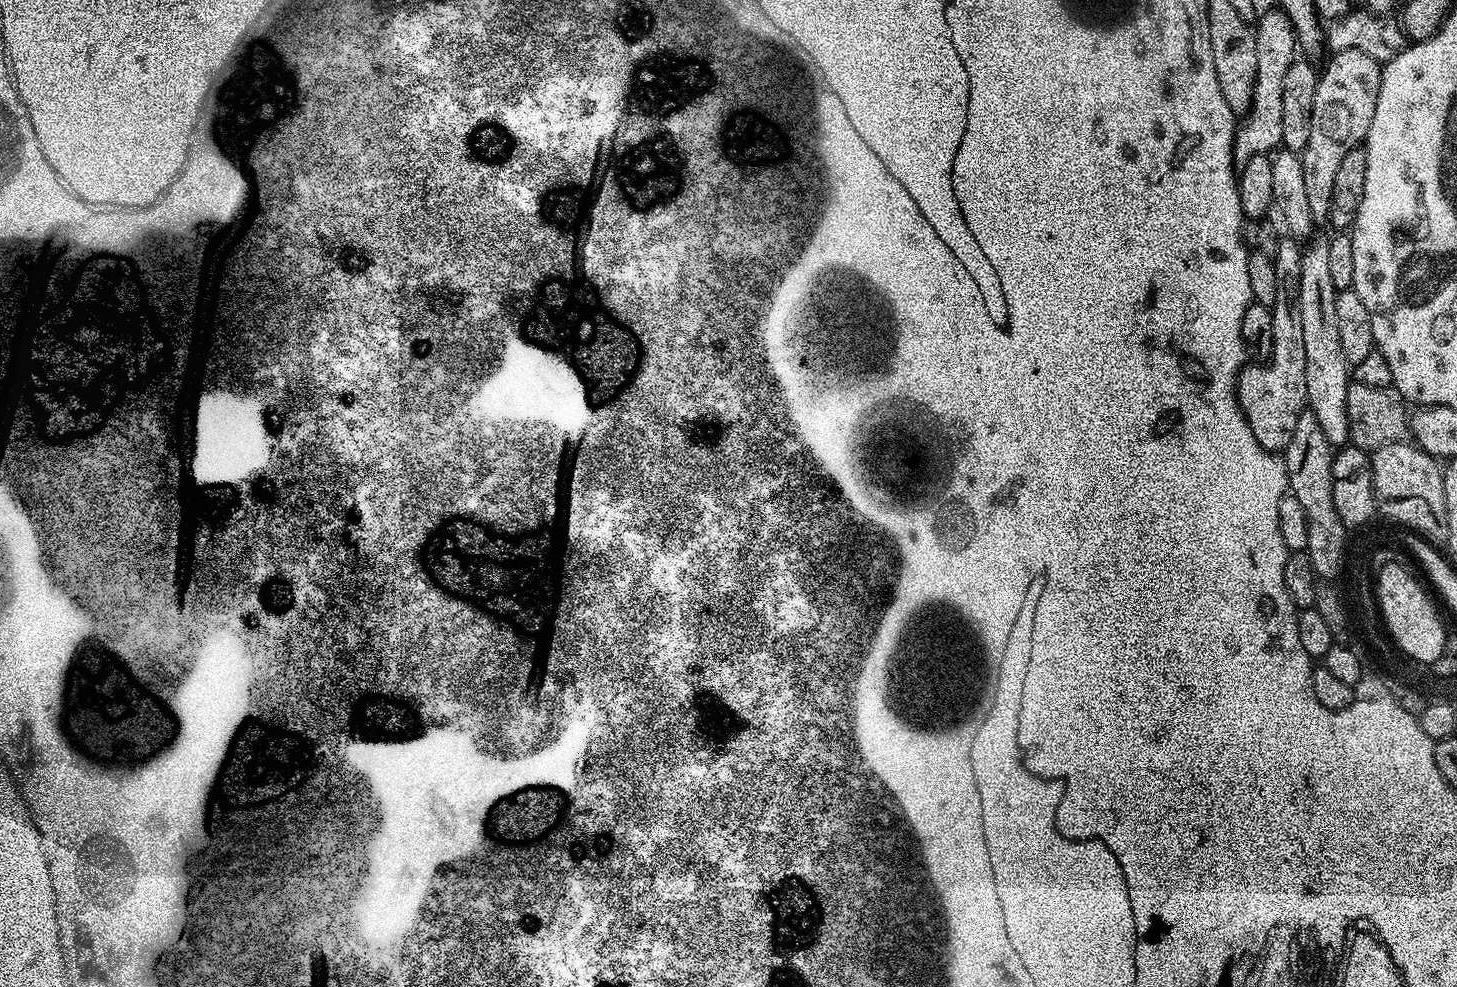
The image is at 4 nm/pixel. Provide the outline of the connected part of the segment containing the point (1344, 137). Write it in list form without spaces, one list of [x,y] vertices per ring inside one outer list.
[[[1347,48],[1329,55],[1328,65],[1319,69],[1314,90],[1314,104],[1310,106],[1310,134],[1308,147],[1299,153],[1302,174],[1306,178],[1306,202],[1310,202],[1310,214],[1313,221],[1327,221],[1330,210],[1330,198],[1334,194],[1334,174],[1341,164],[1342,158],[1350,154],[1350,150],[1361,147],[1368,138],[1370,122],[1374,118],[1374,110],[1378,102],[1380,89],[1381,61],[1375,60],[1357,48]]]

